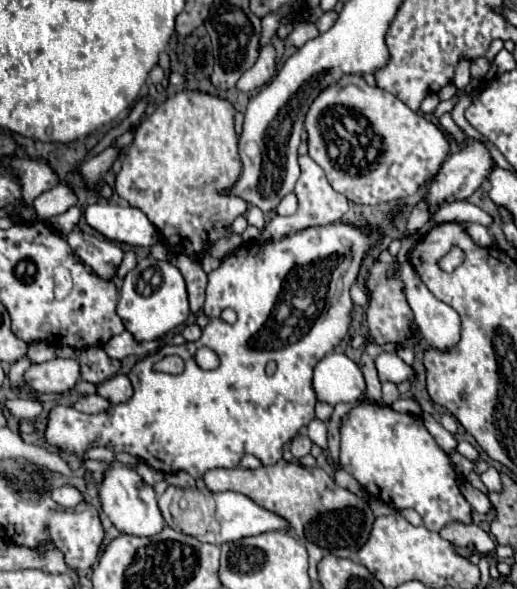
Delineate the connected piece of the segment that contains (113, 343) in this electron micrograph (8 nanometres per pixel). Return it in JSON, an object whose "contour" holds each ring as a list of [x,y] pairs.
{"contour":[[[124,330],[122,334],[110,338],[106,344],[104,344],[104,350],[110,358],[116,358],[116,360],[122,360],[130,355],[146,356],[146,354],[152,354],[160,348],[160,342],[136,342],[130,332]]]}

